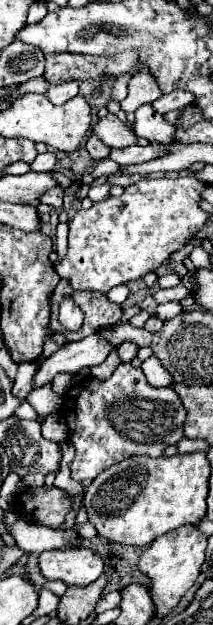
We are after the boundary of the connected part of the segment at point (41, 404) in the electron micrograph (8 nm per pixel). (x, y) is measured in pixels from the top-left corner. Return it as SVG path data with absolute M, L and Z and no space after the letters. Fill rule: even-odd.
M50 383L44 385L44 387L40 387L40 389L34 389L34 391L26 397L26 401L42 415L42 419L44 419L46 415L50 415L50 413L56 413L56 411L60 409L60 405L62 405L62 397L56 395L56 393L50 389Z

